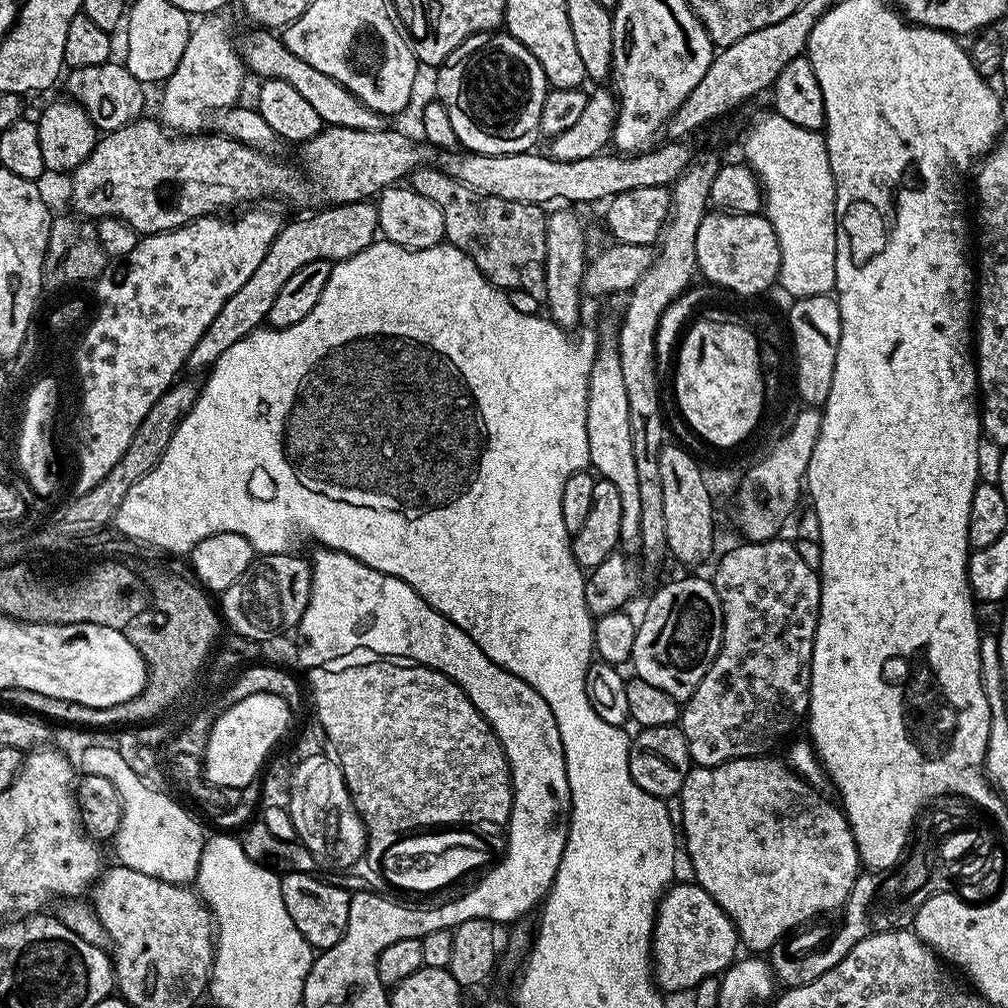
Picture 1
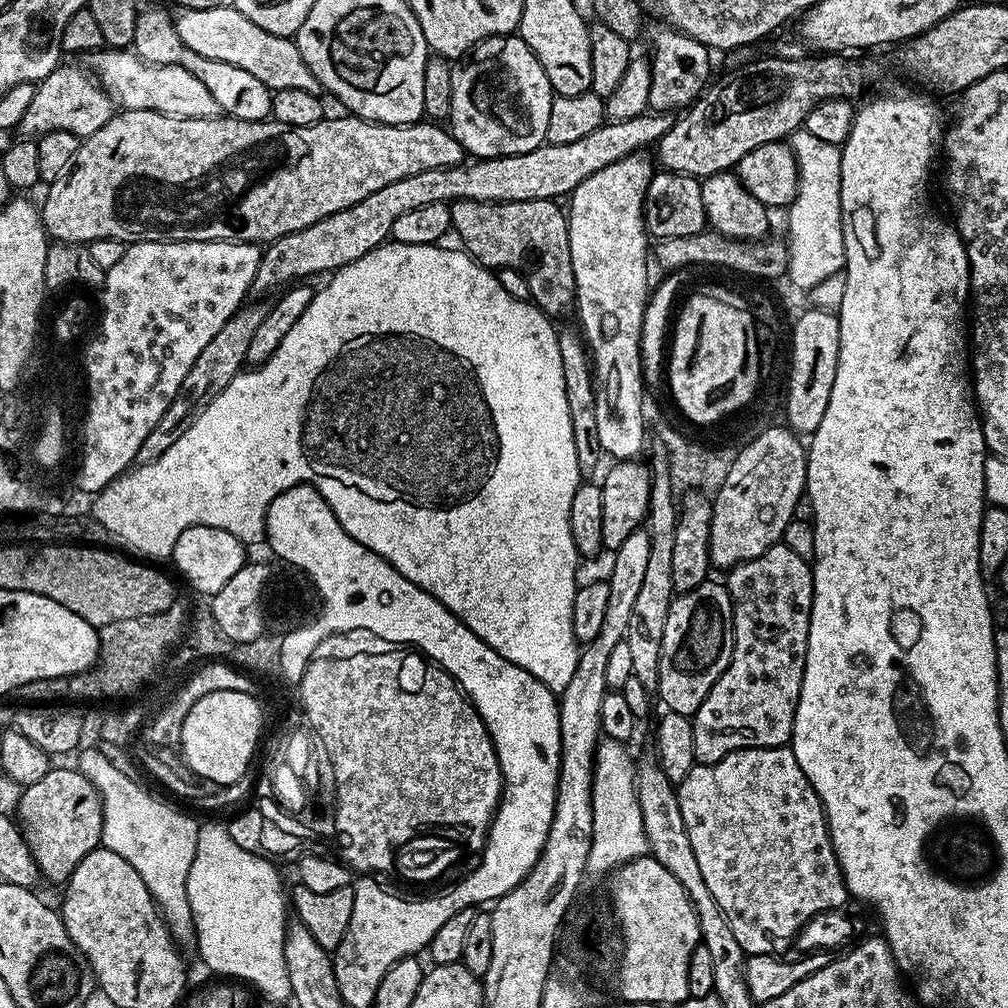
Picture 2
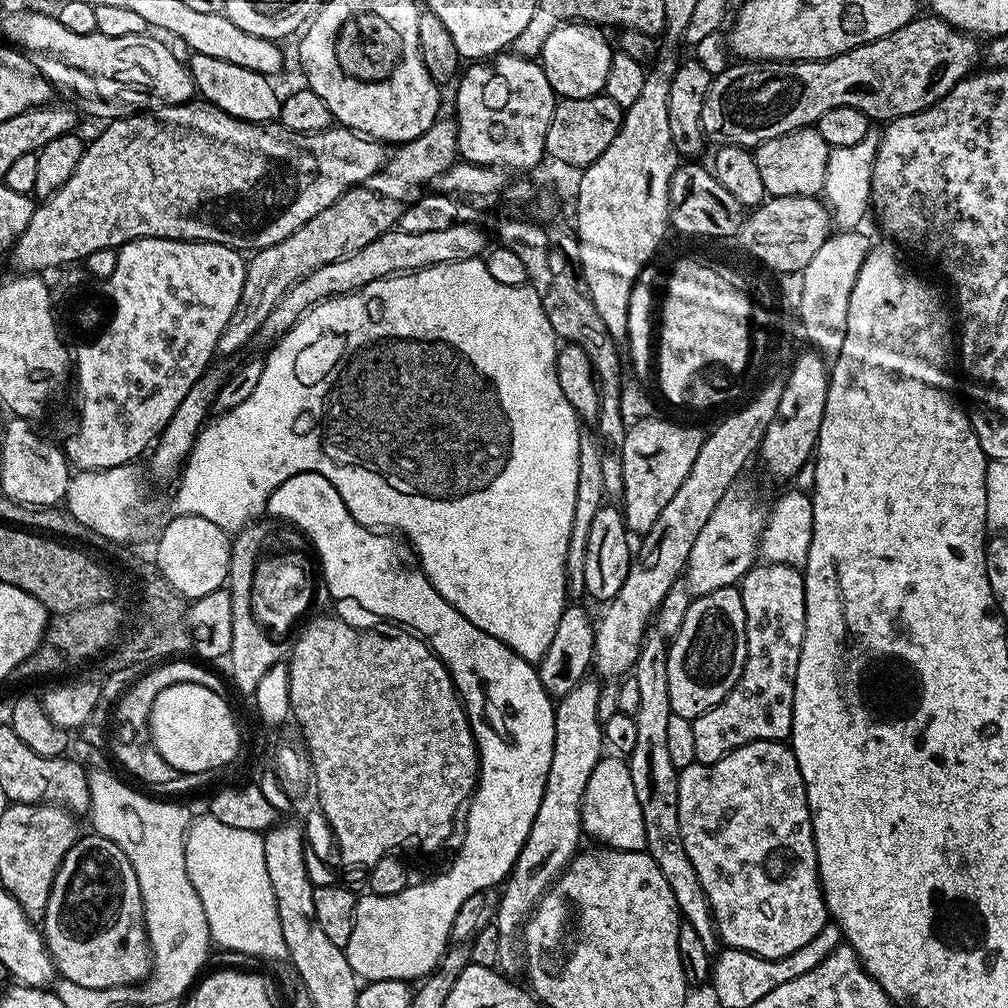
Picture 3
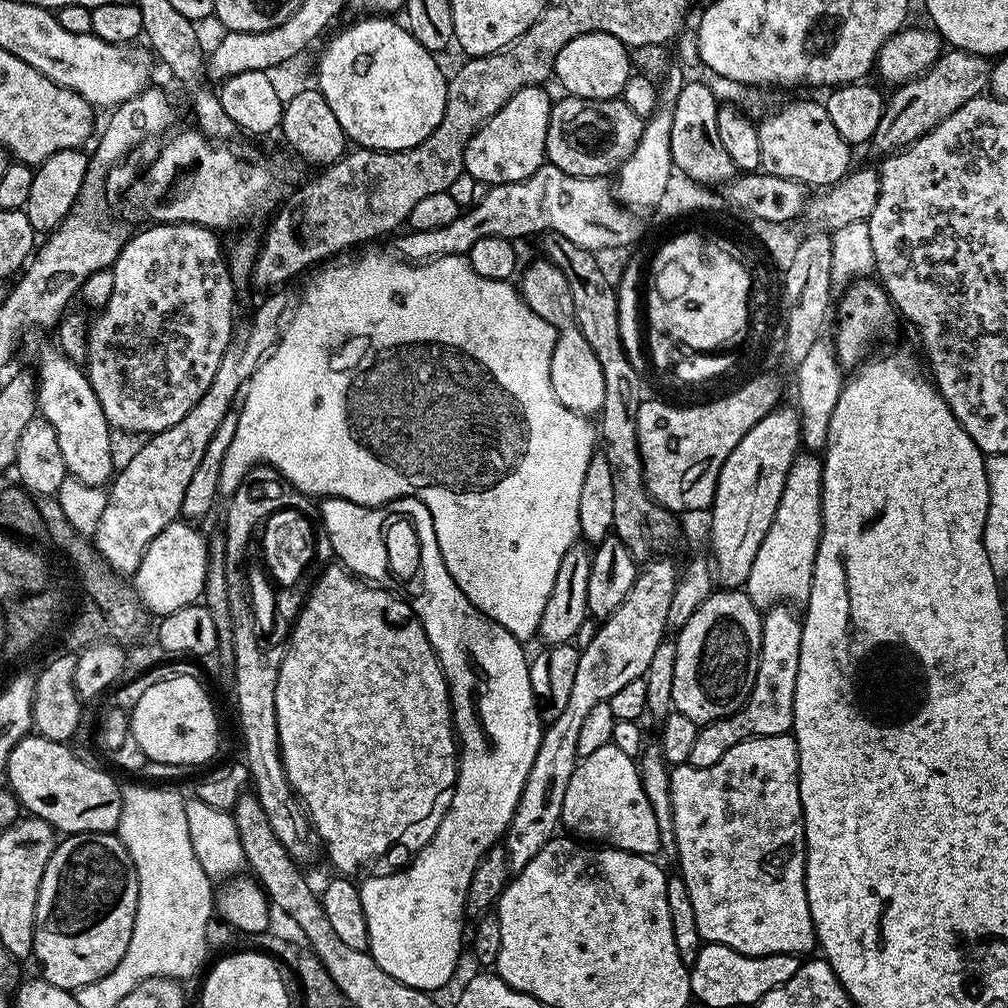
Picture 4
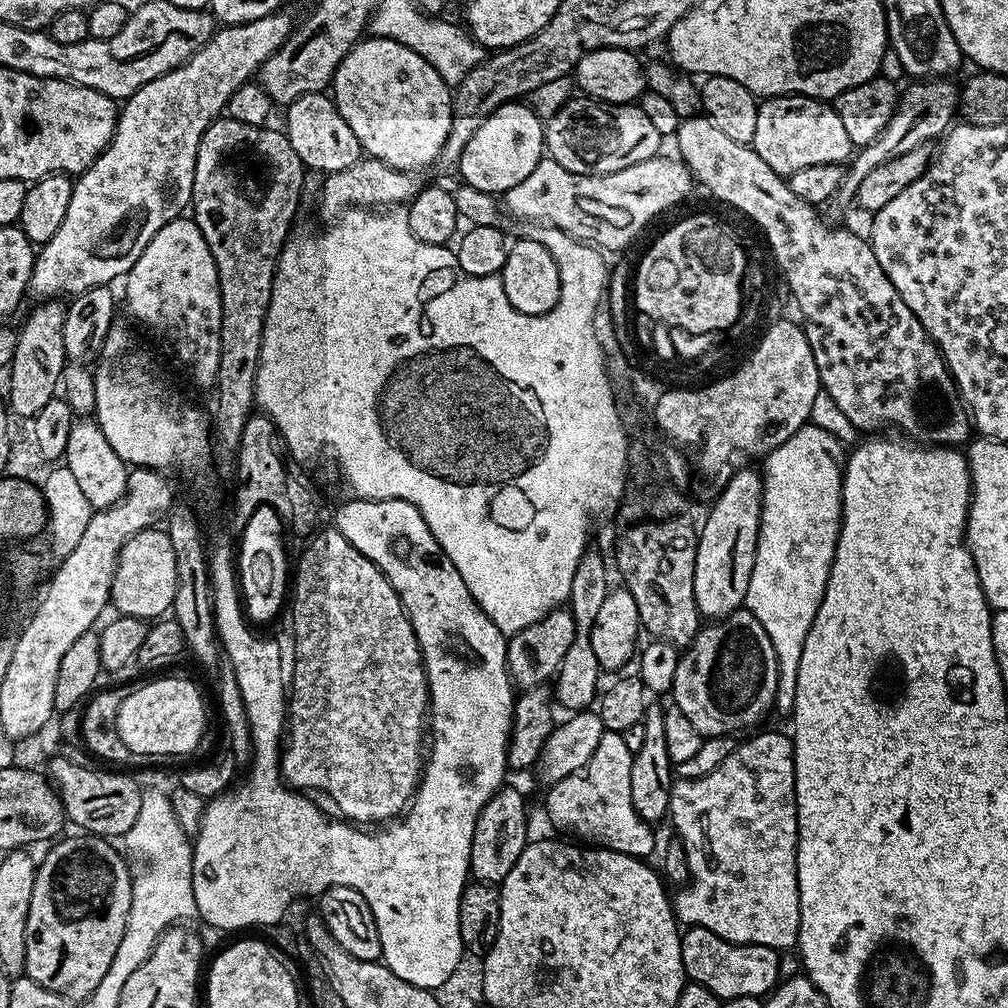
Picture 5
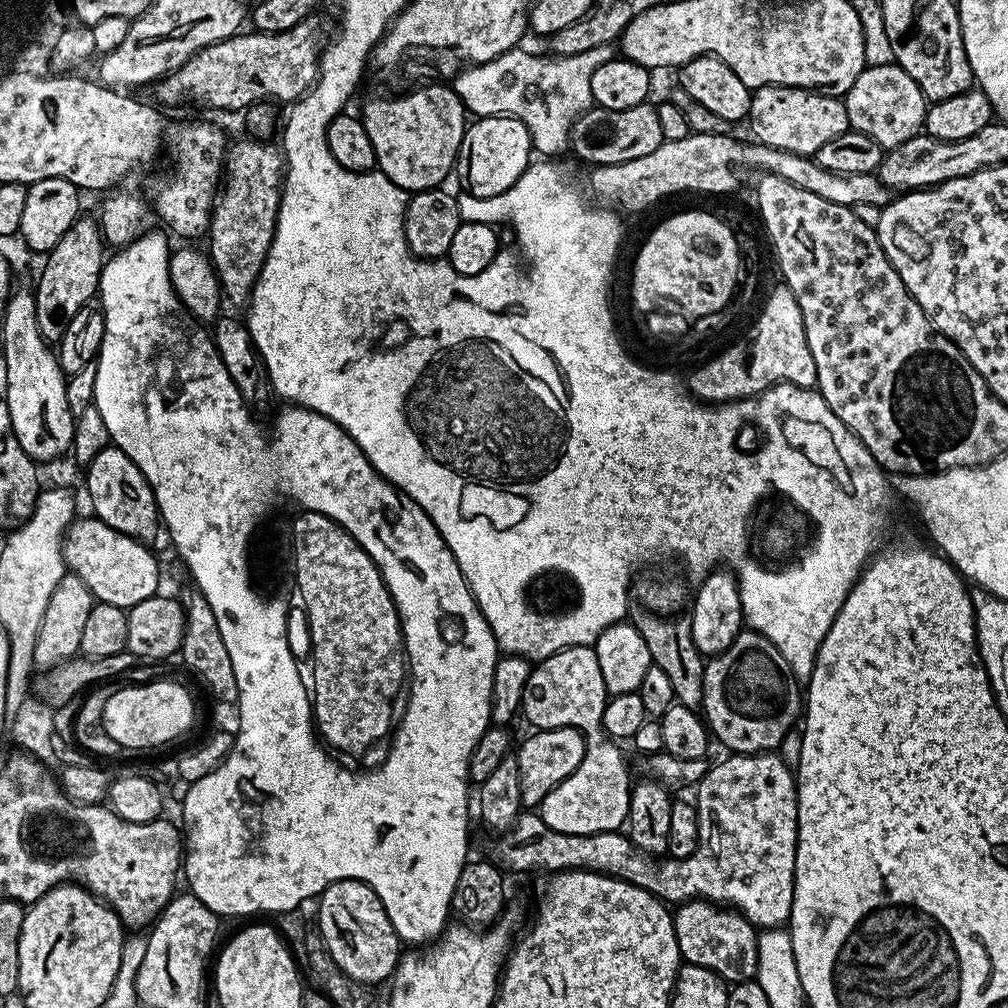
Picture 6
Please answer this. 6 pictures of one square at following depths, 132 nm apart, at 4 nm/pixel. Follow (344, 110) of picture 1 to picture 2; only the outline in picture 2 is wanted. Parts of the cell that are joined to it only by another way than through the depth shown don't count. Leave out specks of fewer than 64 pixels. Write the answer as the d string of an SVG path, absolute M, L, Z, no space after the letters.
M218 6L217 8L181 8L174 12L175 27L178 37L186 47L200 54L202 58L213 59L214 62L226 62L239 69L248 70L271 90L306 90L319 93L321 91L318 78L306 66L302 54L298 50L295 39L270 34L270 30L262 30L255 22L250 22L246 14L242 14L234 6Z

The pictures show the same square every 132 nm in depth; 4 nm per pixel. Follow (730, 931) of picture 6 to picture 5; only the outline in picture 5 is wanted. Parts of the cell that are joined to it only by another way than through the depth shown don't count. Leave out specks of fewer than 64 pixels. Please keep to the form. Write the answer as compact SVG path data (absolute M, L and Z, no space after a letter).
M689 927L680 937L680 953L685 977L693 984L706 986L721 1001L747 996L767 997L780 976L781 953L770 946L731 944L705 928Z

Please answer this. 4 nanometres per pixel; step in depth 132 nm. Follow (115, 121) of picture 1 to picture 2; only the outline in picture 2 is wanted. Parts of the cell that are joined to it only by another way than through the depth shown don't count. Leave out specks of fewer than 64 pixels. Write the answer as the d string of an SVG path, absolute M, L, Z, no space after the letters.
M64 62L36 85L34 98L30 98L30 106L26 106L26 114L20 119L18 132L24 138L39 138L51 132L69 132L83 138L102 130L113 115L112 99L87 67Z

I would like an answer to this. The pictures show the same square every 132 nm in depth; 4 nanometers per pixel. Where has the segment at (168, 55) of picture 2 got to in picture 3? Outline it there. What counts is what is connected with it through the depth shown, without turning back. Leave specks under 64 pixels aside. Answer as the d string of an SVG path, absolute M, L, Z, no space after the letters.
M193 53L191 59L188 68L192 74L193 85L207 103L214 104L223 112L244 121L271 123L279 117L281 97L276 94L269 77L209 55Z

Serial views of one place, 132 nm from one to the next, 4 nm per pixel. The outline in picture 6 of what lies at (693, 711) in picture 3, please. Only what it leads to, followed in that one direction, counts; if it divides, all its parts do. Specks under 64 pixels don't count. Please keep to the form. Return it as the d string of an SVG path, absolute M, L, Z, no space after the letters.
M741 630L722 654L711 657L704 665L704 723L732 754L772 752L779 749L788 731L797 727L802 716L802 684L790 670L784 653L760 632Z

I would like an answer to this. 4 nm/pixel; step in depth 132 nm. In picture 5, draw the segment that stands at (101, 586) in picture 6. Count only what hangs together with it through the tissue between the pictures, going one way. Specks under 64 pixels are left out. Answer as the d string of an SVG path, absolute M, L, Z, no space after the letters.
M156 526L142 530L130 537L120 550L112 579L111 607L116 607L115 611L122 616L134 616L145 622L155 621L171 609L177 578L174 546L170 546L167 531Z

